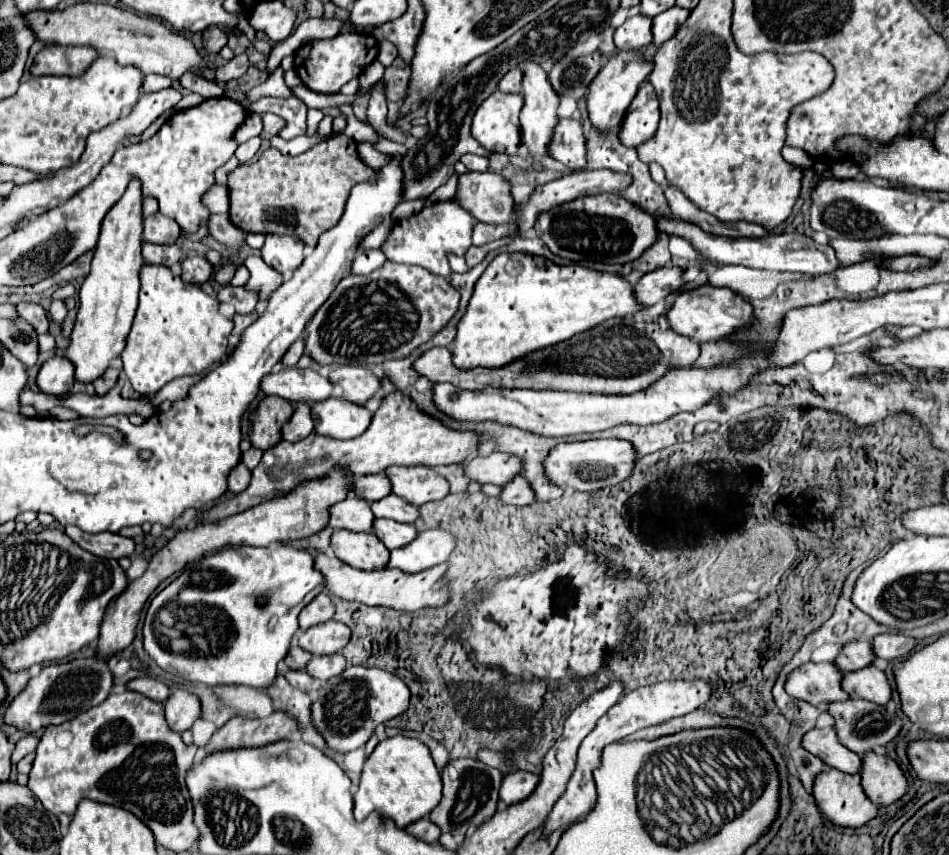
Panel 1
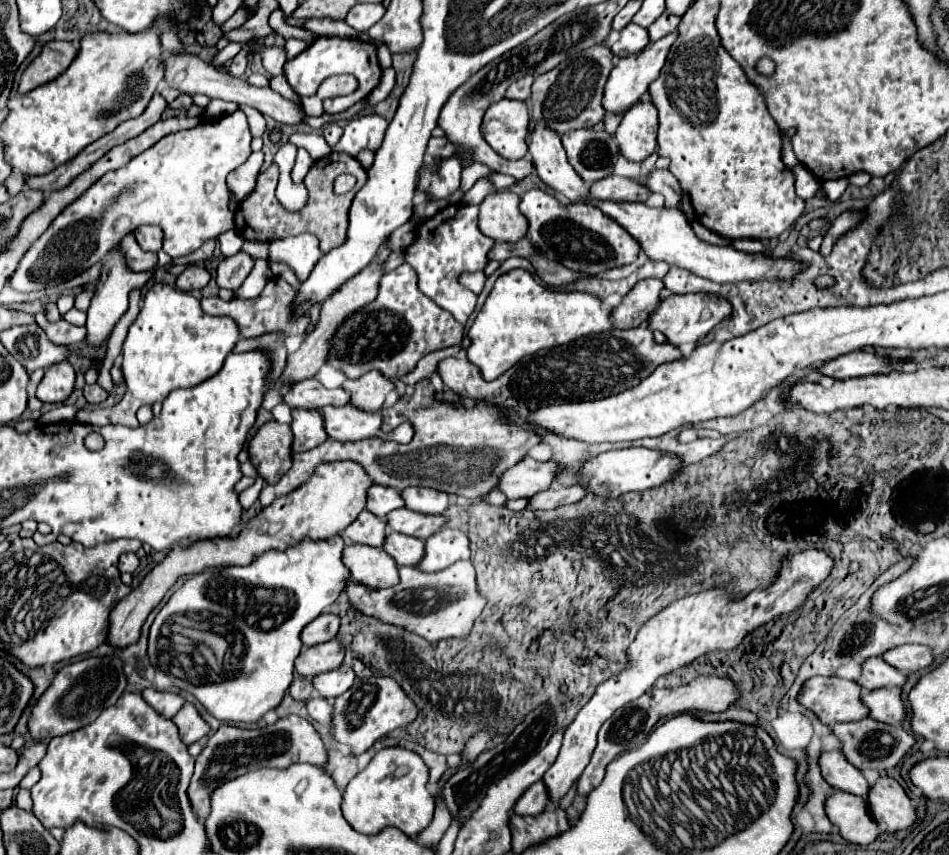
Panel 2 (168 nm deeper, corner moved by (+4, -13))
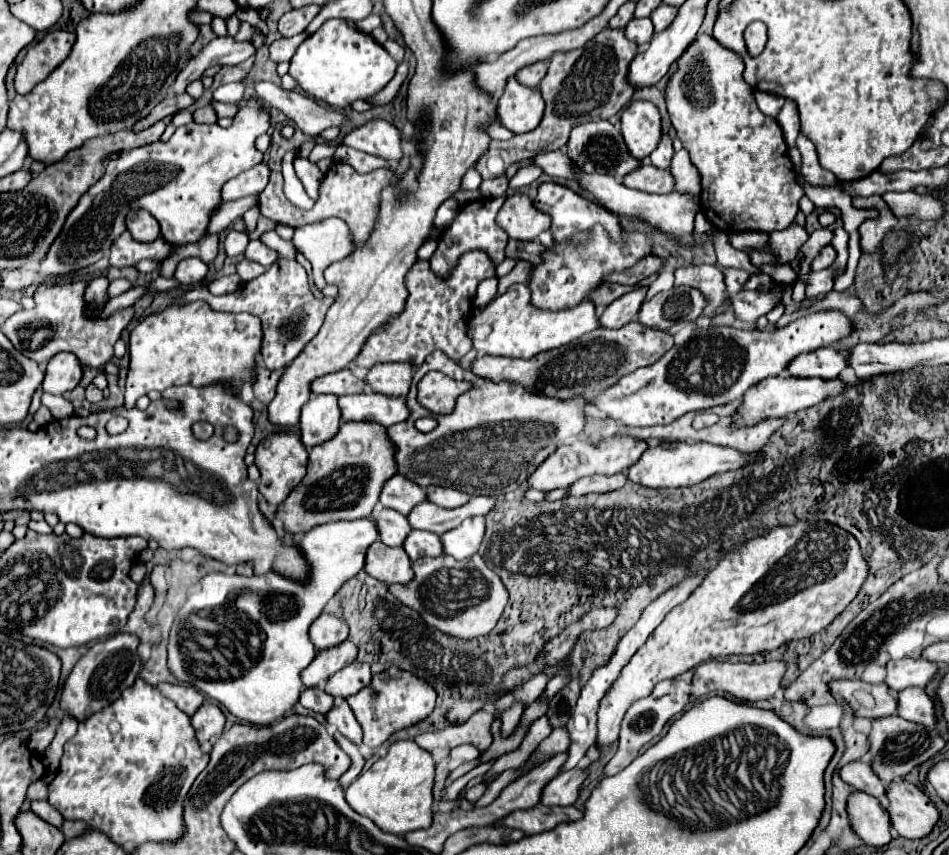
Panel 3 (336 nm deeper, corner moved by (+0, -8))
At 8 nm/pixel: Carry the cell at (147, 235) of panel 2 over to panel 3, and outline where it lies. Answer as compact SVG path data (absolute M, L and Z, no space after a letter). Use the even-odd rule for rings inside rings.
M132 210L126 216L126 228L138 242L154 242L160 238L158 220L154 220L146 210Z

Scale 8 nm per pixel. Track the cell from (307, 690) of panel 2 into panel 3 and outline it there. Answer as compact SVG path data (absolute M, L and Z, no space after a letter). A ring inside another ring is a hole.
M314 686L314 688L304 688L298 702L308 710L326 714L326 710L330 710L330 706L334 704L334 698L330 694L326 694L322 686Z

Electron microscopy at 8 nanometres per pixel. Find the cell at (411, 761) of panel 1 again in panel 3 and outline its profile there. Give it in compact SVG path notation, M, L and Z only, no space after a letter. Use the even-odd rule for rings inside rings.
M398 740L390 744L386 756L378 758L354 784L346 790L346 802L360 816L370 818L380 830L404 836L432 824L432 786L434 786L434 758L428 750L412 740Z

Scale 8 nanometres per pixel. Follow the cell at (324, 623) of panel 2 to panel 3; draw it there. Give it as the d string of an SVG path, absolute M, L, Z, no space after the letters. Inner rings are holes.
M320 614L316 622L310 626L310 640L316 650L324 650L336 646L348 638L348 624L344 618L334 614Z

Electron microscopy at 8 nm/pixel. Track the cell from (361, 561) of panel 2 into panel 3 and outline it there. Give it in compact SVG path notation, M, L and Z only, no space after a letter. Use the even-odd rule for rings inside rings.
M374 542L366 552L364 572L384 584L406 584L414 578L410 558L404 548L390 548L382 542Z

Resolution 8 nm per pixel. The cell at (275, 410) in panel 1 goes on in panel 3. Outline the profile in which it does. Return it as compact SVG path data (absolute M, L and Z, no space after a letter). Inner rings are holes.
M274 432L268 434L256 448L256 466L260 470L258 490L268 500L268 504L280 504L286 500L286 494L304 478L308 464L308 452L302 446L300 438L292 432Z

